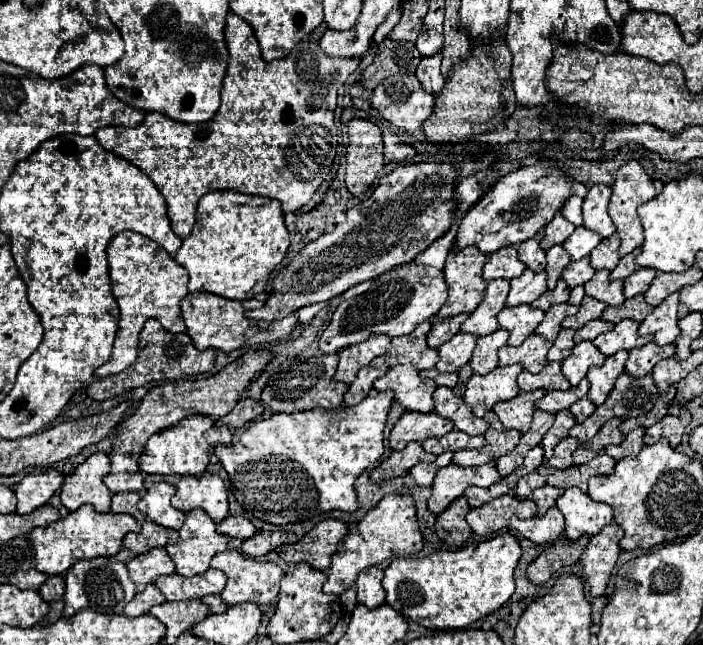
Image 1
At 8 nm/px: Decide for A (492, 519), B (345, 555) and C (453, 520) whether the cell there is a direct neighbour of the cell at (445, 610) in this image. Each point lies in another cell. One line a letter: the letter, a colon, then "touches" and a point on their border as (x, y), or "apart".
A: touches (489, 536)
B: touches (402, 557)
C: touches (455, 547)

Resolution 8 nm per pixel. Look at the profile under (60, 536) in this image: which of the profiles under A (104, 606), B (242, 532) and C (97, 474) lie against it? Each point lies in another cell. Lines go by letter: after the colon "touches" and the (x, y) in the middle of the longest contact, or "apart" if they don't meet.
A: touches (86, 559)
B: apart
C: touches (92, 506)

